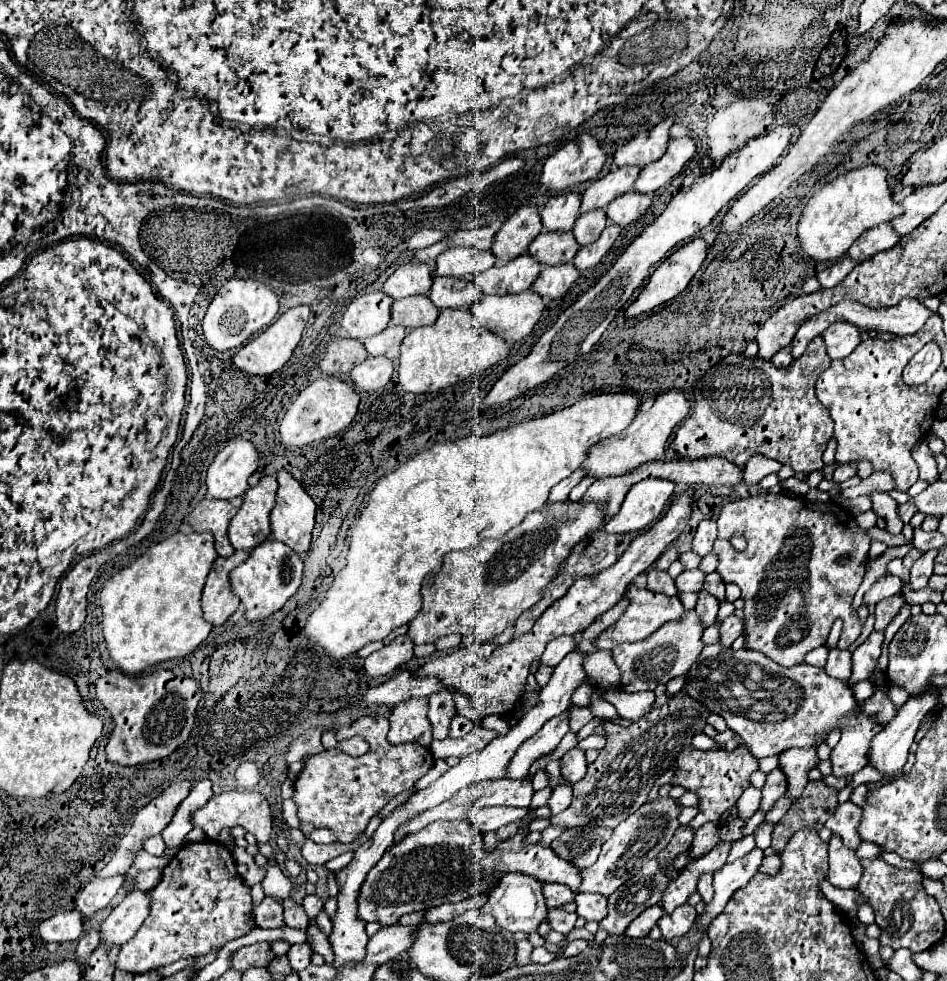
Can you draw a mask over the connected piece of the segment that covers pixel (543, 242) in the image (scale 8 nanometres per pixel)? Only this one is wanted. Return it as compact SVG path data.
M540 232L530 242L528 254L546 266L558 266L570 262L576 256L578 248L580 244L572 232Z

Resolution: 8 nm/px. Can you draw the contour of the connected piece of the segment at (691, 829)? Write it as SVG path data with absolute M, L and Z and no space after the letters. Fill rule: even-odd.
M686 746L678 756L676 760L670 764L674 768L674 778L672 778L672 786L684 786L688 792L694 792L698 796L698 816L686 824L686 826L680 826L670 844L658 854L658 866L660 870L670 878L674 880L680 872L674 868L674 858L682 852L686 852L692 844L692 836L694 832L706 824L706 822L720 822L720 816L730 810L736 800L742 796L742 792L750 786L750 774L754 770L758 770L758 760L750 754L750 750L746 750L746 746L738 746L736 750L724 750L724 748L714 748L714 750L696 750L694 746Z

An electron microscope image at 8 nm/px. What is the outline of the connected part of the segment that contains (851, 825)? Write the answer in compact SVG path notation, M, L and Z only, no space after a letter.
M844 802L838 804L836 812L826 820L826 828L830 828L832 834L838 834L848 848L856 848L860 844L858 836L860 818L862 818L862 808L852 802Z

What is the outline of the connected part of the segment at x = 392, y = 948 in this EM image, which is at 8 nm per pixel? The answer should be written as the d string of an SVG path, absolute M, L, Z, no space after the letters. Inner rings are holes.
M394 924L394 926L386 926L382 928L376 936L370 938L368 942L368 956L366 962L370 964L382 964L382 962L390 962L394 960L398 954L406 952L412 942L414 942L414 934L416 934L418 926L402 926L402 924Z

